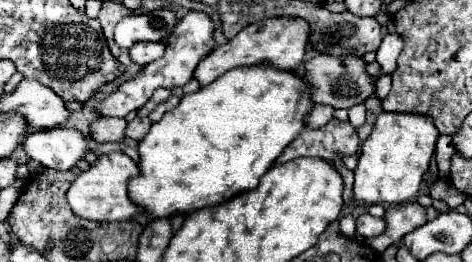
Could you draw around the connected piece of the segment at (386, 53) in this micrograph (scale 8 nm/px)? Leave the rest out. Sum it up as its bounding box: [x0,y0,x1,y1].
[372,34,402,82]

